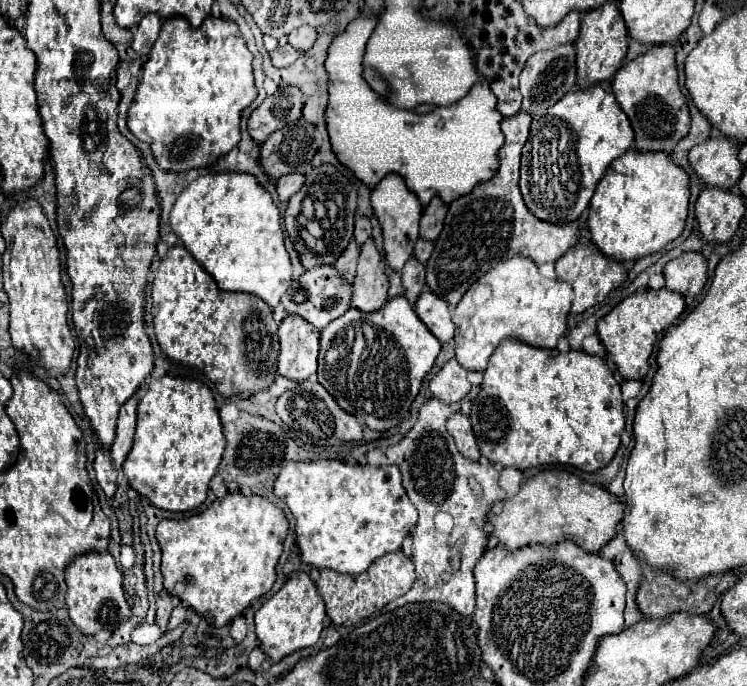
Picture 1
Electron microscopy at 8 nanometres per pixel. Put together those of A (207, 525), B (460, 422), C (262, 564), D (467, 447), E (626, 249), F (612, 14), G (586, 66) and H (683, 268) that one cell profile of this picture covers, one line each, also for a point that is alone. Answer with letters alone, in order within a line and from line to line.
A C
B D
E
F G
H

